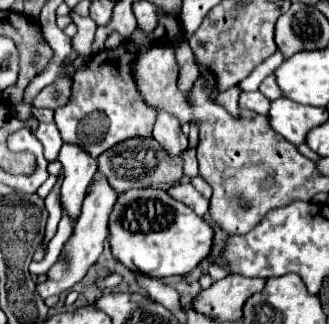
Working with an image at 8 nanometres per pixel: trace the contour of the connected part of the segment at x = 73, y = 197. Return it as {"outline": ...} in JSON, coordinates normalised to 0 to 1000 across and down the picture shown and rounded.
{"outline":[[[195,448],[182,460],[176,497],[195,515],[195,565],[188,565],[188,639],[207,651],[219,688],[231,688],[237,664],[249,657],[249,620],[261,583],[292,540],[292,491],[267,485],[243,454]]]}

